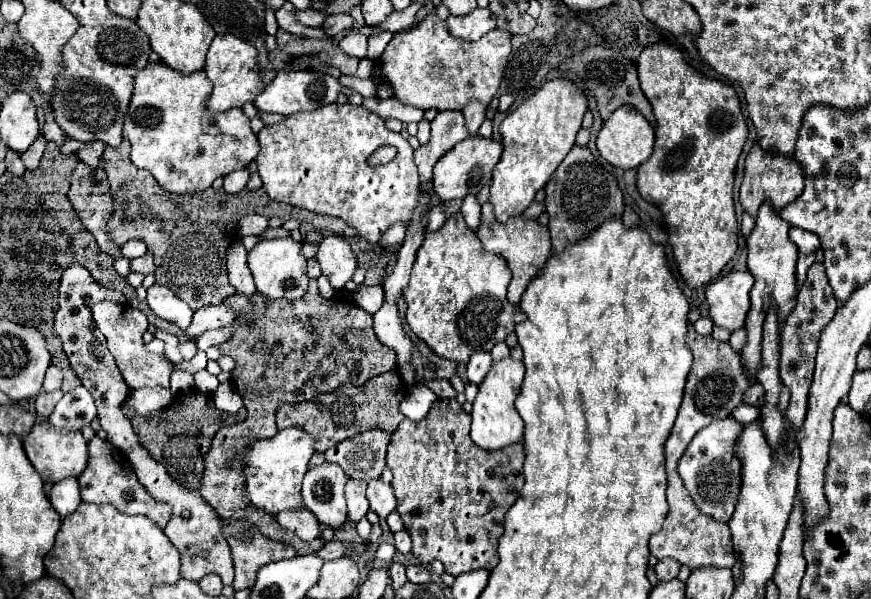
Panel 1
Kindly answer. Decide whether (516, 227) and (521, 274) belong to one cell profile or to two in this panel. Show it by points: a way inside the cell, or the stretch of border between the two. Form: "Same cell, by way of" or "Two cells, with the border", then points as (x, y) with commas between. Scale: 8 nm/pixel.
Same cell, by way of (517, 251)

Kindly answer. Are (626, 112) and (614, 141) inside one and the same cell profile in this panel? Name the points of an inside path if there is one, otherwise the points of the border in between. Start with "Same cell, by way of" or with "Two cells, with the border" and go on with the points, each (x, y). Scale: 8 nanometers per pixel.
Same cell, by way of (631, 130)

